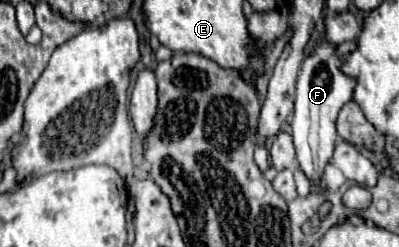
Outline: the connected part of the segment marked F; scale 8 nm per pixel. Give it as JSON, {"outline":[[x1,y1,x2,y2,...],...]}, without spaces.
{"outline":[[325,40,319,46,315,46,315,52,307,56,301,64,301,72,297,78,297,98,295,98,291,134,293,134,299,166,307,174,307,178,315,184,319,184,323,176,323,168,333,156,333,148,337,142,335,120,341,106,345,106,345,102,351,100,353,86,355,82,341,72,341,58,335,56,333,46,327,44]]}

